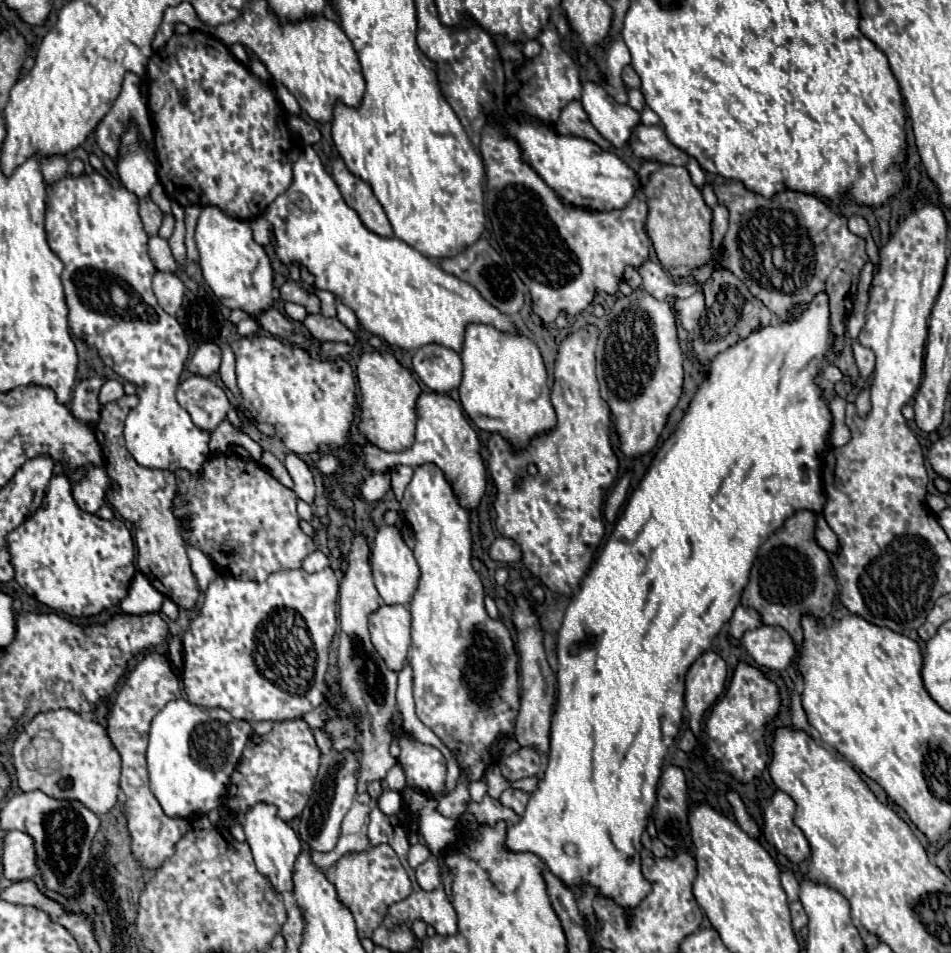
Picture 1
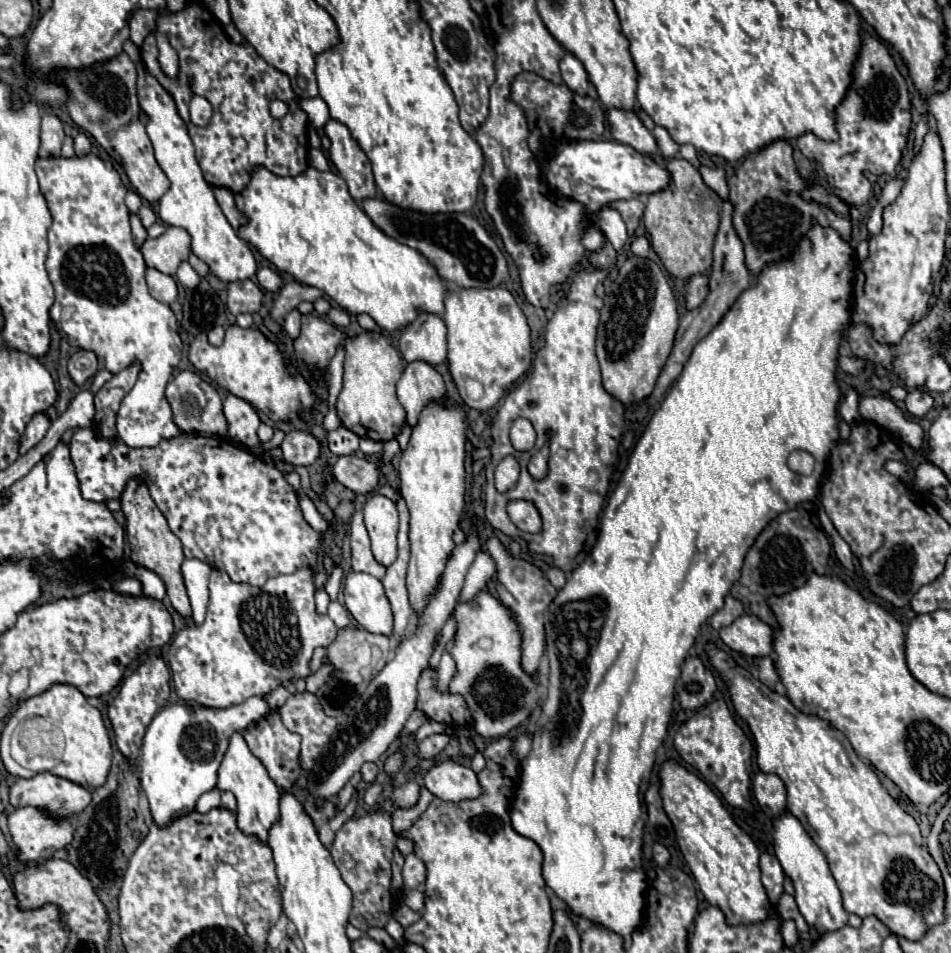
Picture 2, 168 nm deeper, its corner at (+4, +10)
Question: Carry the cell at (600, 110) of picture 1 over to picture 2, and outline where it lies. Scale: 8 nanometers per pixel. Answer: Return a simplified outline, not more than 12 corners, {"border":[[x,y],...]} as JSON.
{"border":[[573,54],[563,56],[563,82],[587,96],[587,72]]}

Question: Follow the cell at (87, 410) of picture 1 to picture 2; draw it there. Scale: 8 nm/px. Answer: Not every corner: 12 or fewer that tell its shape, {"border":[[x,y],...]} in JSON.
{"border":[[79,350],[69,358],[69,374],[83,386],[97,374],[93,352]]}

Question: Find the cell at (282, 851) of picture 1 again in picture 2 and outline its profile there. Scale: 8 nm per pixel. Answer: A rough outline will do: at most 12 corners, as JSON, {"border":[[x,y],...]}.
{"border":[[233,734],[217,788],[235,794],[239,830],[267,844],[281,790]]}

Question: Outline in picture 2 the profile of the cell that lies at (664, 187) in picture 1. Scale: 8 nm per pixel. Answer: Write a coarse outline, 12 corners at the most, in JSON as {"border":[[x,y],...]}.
{"border":[[687,160],[643,224],[671,276],[705,274],[719,198]]}

